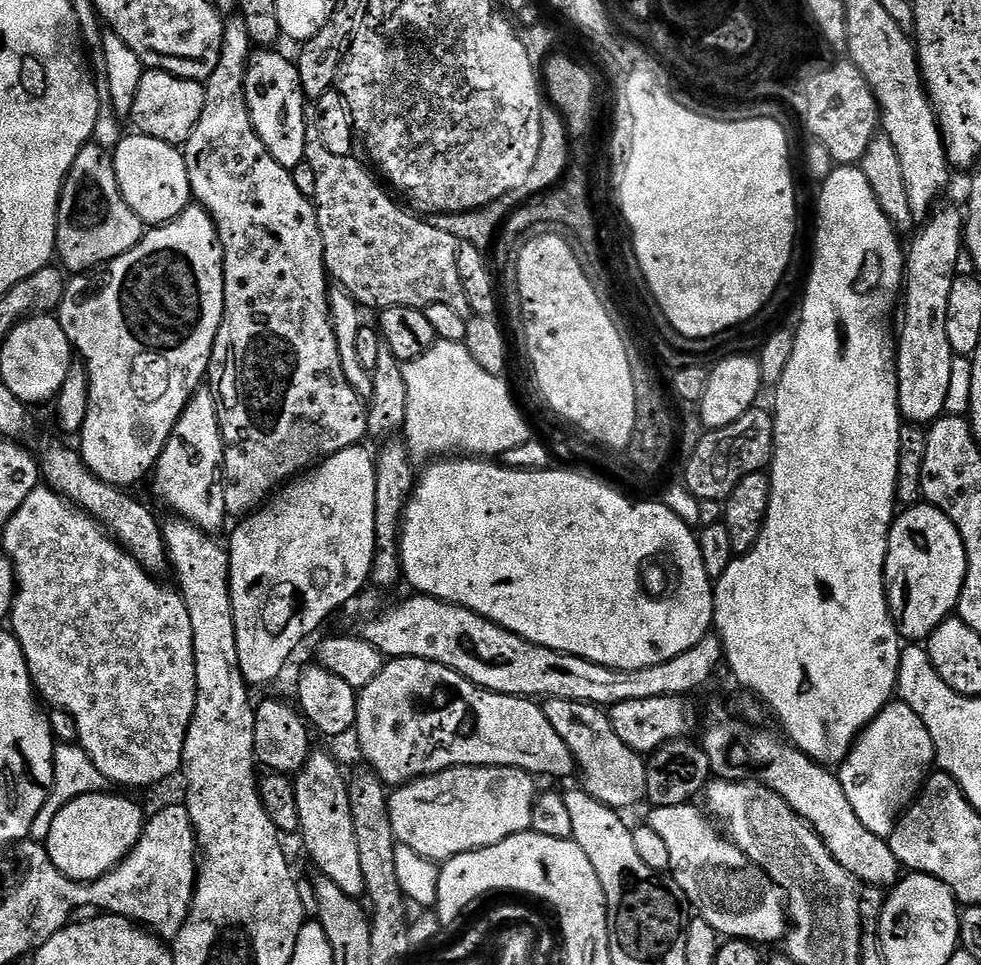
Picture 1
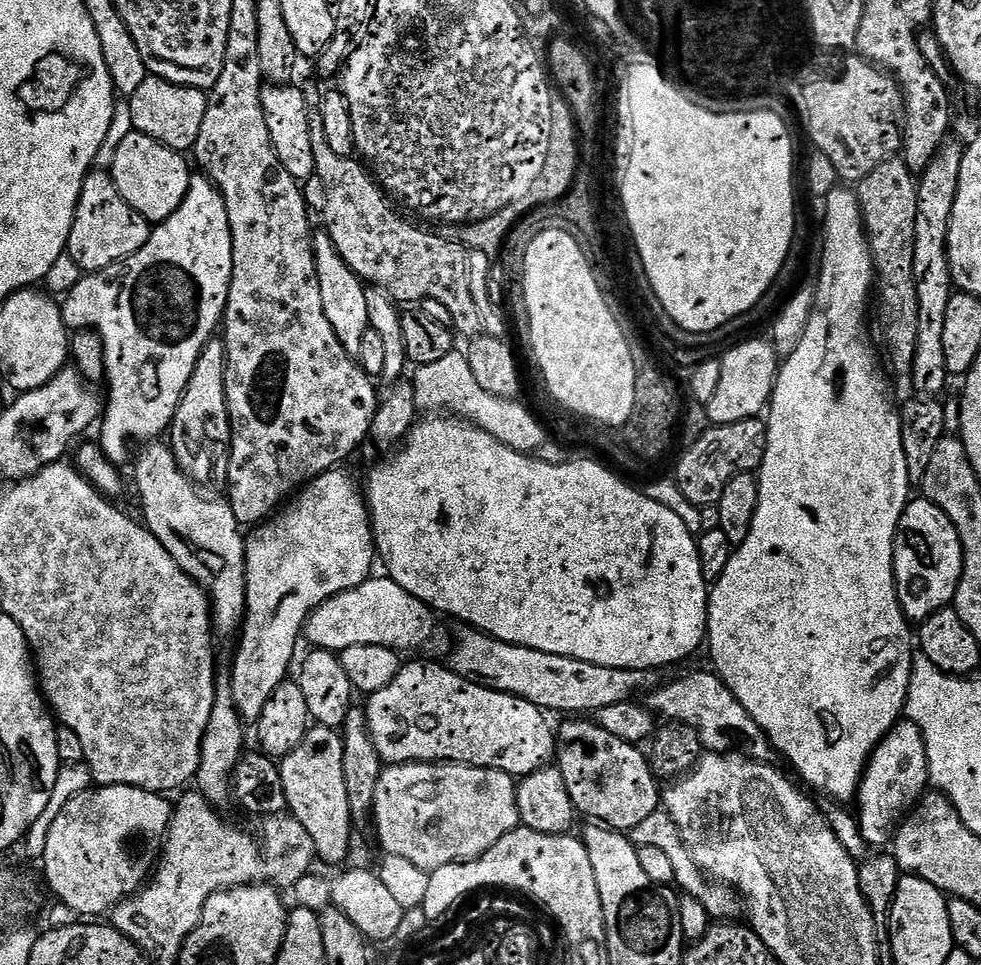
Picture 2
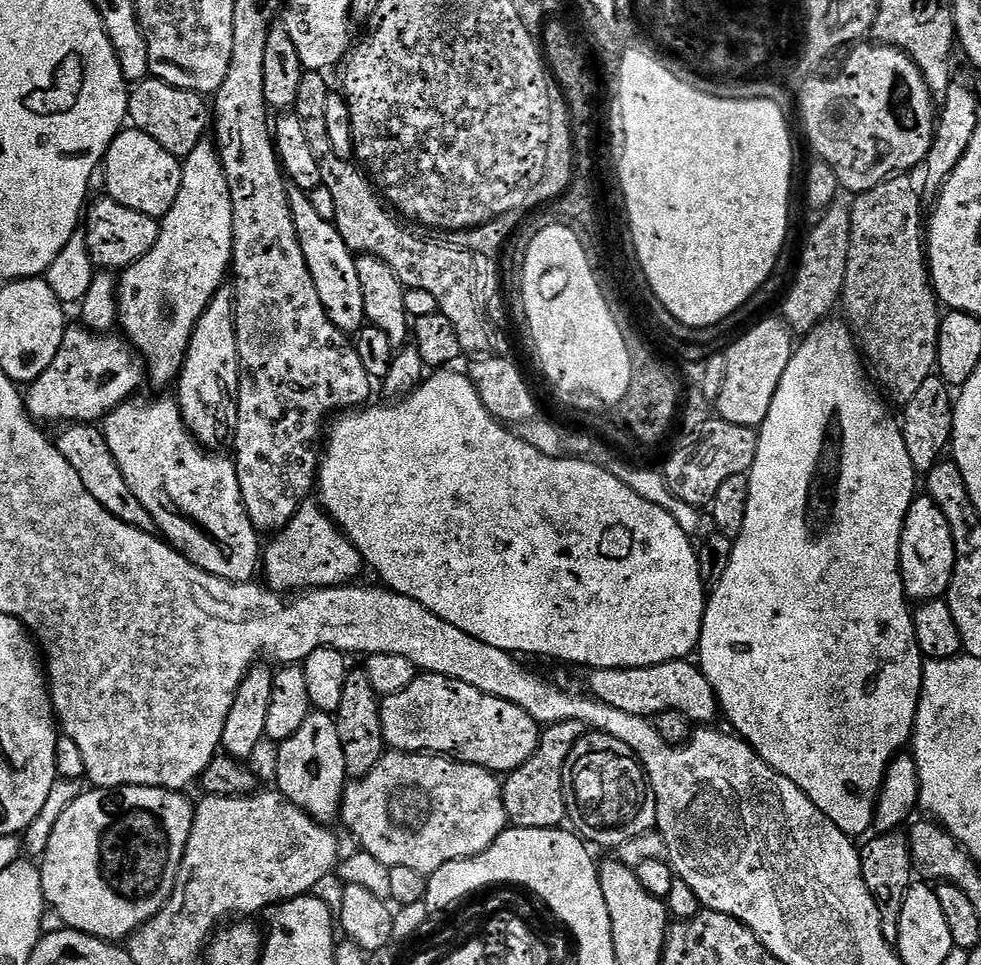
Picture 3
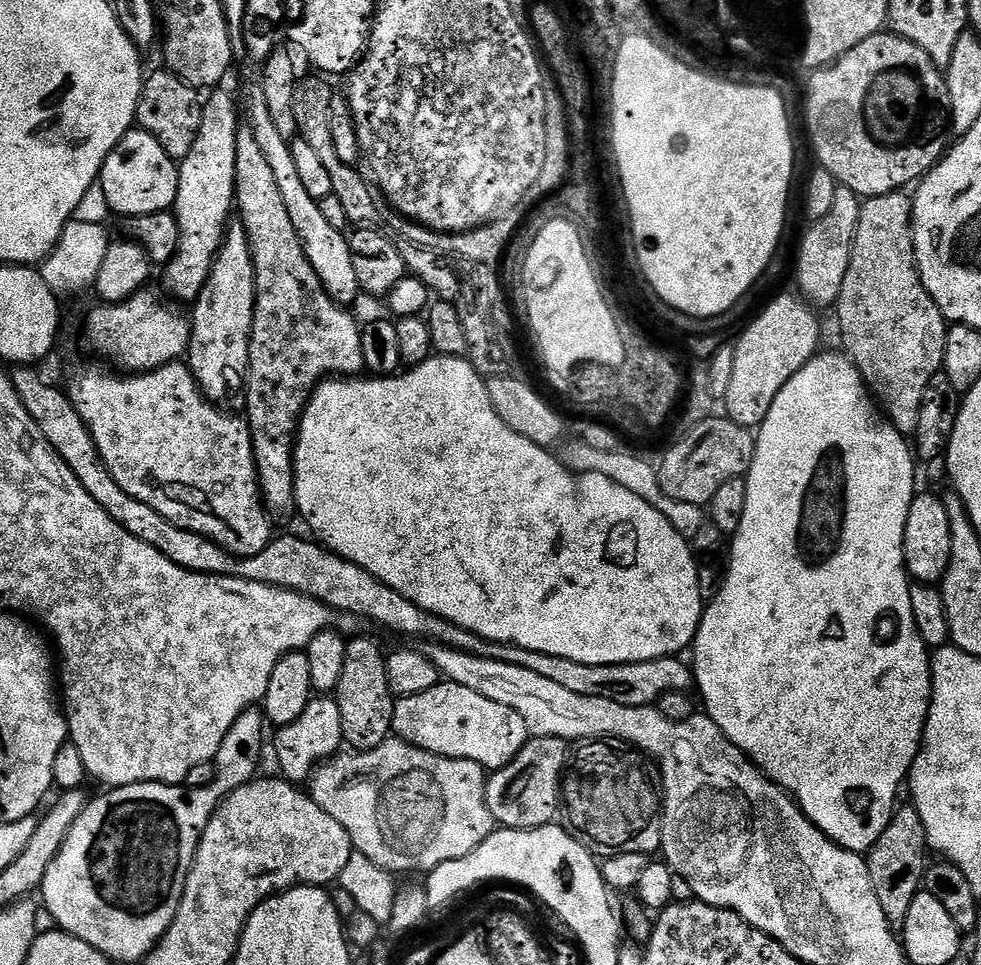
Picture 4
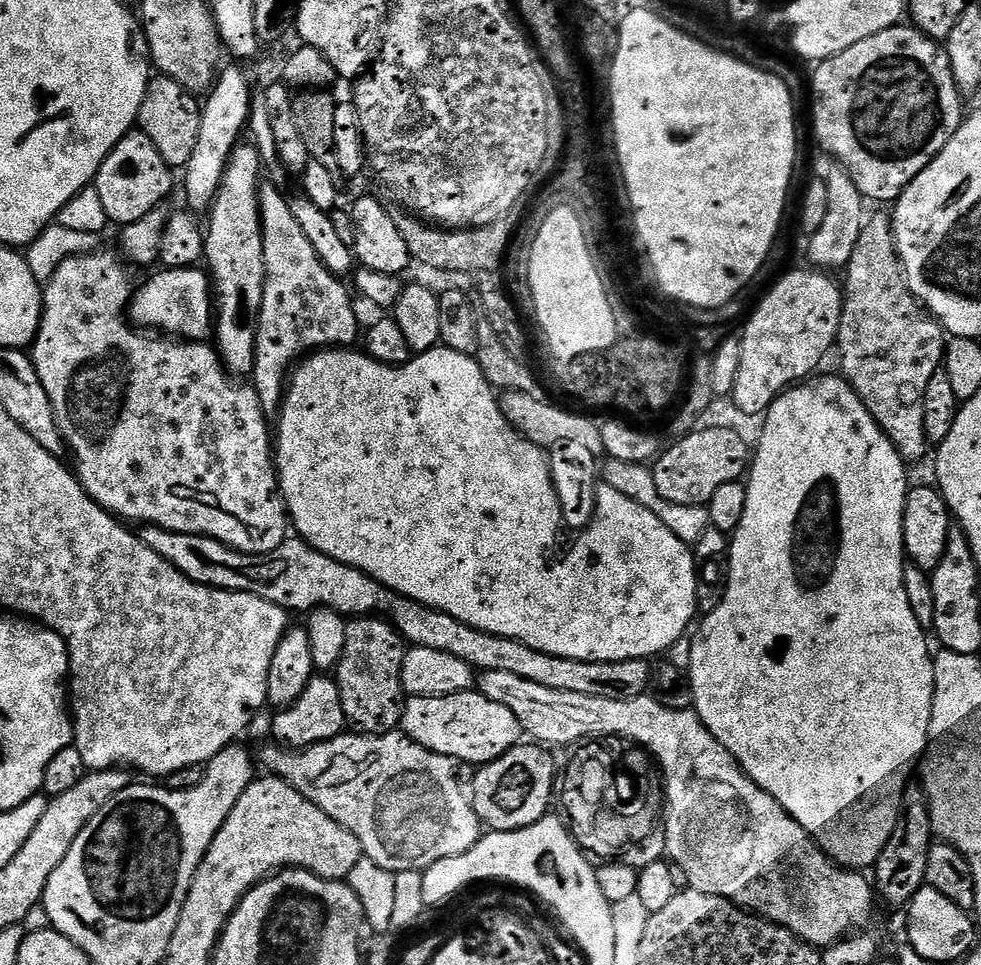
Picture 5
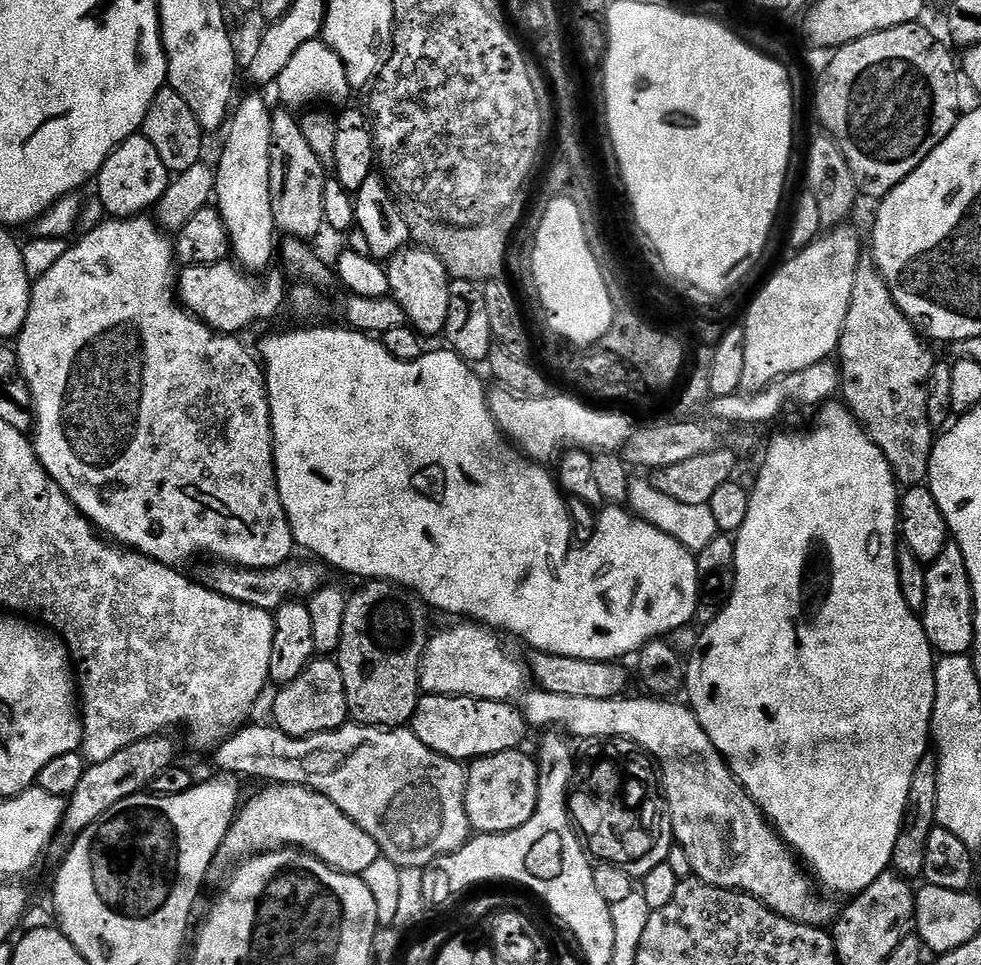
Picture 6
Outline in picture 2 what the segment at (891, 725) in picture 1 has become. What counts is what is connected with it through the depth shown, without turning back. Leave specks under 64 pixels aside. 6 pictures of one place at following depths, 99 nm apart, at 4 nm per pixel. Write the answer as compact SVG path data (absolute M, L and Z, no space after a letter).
M911 722L894 725L883 742L872 752L868 769L860 780L858 819L864 841L869 846L891 845L900 821L916 807L929 784L926 742L922 738L922 730L918 730L918 726Z

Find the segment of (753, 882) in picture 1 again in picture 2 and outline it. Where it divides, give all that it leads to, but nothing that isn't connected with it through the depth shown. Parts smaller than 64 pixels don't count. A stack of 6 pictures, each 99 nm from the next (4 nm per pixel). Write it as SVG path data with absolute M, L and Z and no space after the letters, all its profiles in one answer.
M657 810L650 814L650 818L645 818L643 822L638 822L630 833L630 839L637 849L644 846L655 846L670 857L670 862L674 865L676 875L675 887L685 896L698 898L702 906L706 906L709 917L716 922L732 922L736 916L742 912L742 897L735 888L728 887L727 884L719 883L704 875L704 871L694 862L688 847L682 842L680 831L676 823L668 817L667 811Z

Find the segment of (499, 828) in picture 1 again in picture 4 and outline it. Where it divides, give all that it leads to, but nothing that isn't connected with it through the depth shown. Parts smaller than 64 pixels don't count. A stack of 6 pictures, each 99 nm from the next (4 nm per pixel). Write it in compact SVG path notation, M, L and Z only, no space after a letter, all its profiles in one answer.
M390 738L369 752L352 750L347 754L337 754L317 767L310 777L310 795L350 834L353 849L366 854L370 862L393 874L427 874L442 866L442 862L470 854L492 835L494 821L486 806L486 770L478 762L435 756L399 738Z

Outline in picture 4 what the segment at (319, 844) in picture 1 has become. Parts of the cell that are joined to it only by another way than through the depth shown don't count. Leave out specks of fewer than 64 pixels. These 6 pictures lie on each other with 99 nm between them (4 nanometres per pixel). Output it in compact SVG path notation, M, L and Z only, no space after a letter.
M328 694L317 695L302 710L302 714L290 726L279 729L276 735L276 760L280 763L279 775L289 784L303 785L317 767L337 755L344 744L342 714L338 714L335 699Z

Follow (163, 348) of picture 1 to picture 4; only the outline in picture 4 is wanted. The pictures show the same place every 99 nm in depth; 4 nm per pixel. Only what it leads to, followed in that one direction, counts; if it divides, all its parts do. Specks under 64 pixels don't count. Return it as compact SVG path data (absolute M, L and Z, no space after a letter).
M216 90L212 96L203 101L202 126L198 126L198 138L194 138L194 146L190 154L179 161L180 181L178 182L178 198L174 205L174 215L178 222L180 231L180 245L176 255L163 265L164 288L176 300L188 300L195 302L200 296L202 286L210 274L212 264L216 261L218 250L224 241L225 231L230 223L230 217L234 212L234 201L236 198L236 131L240 127L236 100L228 92Z

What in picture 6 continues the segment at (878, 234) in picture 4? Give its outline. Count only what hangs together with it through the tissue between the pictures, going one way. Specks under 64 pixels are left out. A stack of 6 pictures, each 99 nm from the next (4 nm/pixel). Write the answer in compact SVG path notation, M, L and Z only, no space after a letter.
M861 266L856 270L854 278L854 294L850 298L850 310L846 314L846 322L842 326L842 338L840 339L840 347L838 349L838 367L840 369L840 387L842 389L843 403L848 405L848 409L856 415L856 420L866 430L866 434L876 445L878 450L882 450L882 454L886 458L886 462L890 462L892 473L896 476L897 485L900 486L920 486L927 481L928 467L930 466L930 458L932 457L932 445L934 443L934 429L930 418L926 414L926 398L928 397L928 383L930 382L930 374L932 368L938 363L937 357L932 357L932 352L928 349L929 341L918 331L915 324L911 324L909 320L902 314L902 310L898 310L898 306L892 300L892 295L888 293L888 287L884 284L884 279L880 276L880 271L875 266Z

